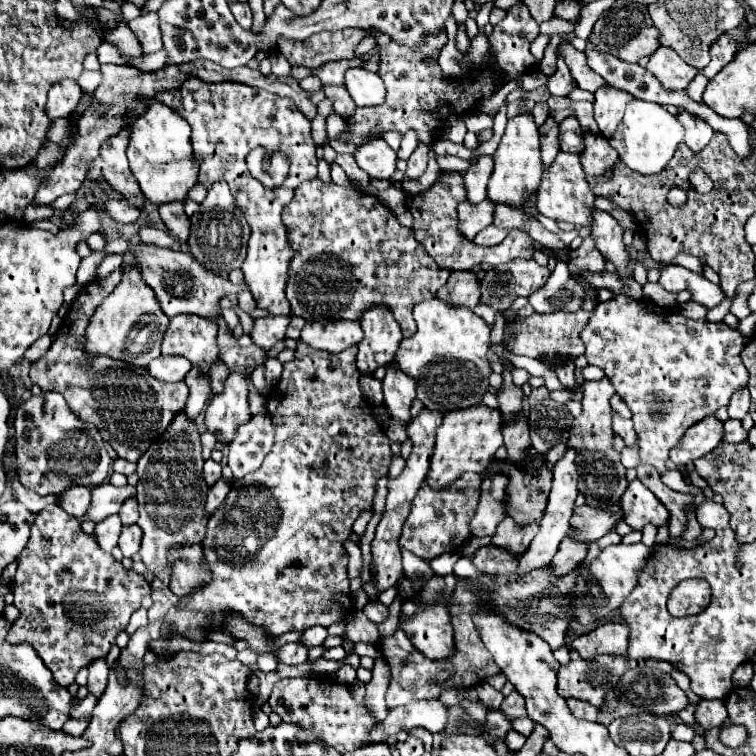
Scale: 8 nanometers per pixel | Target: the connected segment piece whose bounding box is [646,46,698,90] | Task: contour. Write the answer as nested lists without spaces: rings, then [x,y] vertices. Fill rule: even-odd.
[[[660,46],[650,56],[650,62],[646,68],[668,90],[684,90],[694,80],[694,76],[698,74],[698,70],[690,68],[688,62],[680,60],[680,56],[676,52],[672,52],[672,48],[664,48],[664,46]]]

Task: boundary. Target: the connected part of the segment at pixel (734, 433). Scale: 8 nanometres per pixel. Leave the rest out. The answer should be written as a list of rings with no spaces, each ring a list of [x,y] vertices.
[[[728,418],[724,422],[724,440],[726,442],[742,442],[742,440],[746,440],[746,436],[748,436],[748,432],[742,428],[740,420]]]

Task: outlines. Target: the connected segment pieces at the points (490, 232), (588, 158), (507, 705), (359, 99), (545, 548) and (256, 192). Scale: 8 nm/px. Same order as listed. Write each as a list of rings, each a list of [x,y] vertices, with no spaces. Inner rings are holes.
[[[490,224],[488,228],[484,228],[482,232],[476,234],[474,242],[480,246],[494,246],[494,244],[500,244],[506,238],[506,234],[508,234],[506,228],[498,228],[498,226]]]
[[[586,134],[586,148],[582,152],[582,166],[586,174],[604,174],[608,168],[612,168],[618,160],[616,150],[608,146],[608,140],[604,134]]]
[[[512,692],[510,696],[504,698],[500,710],[510,716],[510,718],[524,718],[526,716],[526,708],[524,708],[524,700],[518,692]]]
[[[350,68],[346,72],[346,90],[358,106],[378,106],[386,100],[386,88],[380,76],[364,68]]]
[[[568,448],[568,452],[564,454],[564,458],[560,458],[554,468],[554,478],[552,478],[552,490],[550,490],[550,498],[548,498],[548,506],[546,506],[546,512],[542,516],[542,528],[540,532],[534,536],[534,540],[530,542],[528,550],[522,554],[520,558],[520,574],[526,574],[530,572],[532,568],[538,568],[538,566],[544,566],[548,562],[552,562],[554,554],[558,552],[558,544],[562,542],[562,538],[568,534],[568,524],[570,524],[570,518],[572,518],[572,512],[574,512],[574,502],[578,498],[578,472],[576,472],[576,450],[574,448]]]
[[[196,76],[184,80],[178,88],[160,90],[156,100],[170,106],[190,124],[192,156],[200,164],[198,184],[210,188],[220,180],[228,182],[236,204],[244,208],[244,218],[248,220],[252,234],[248,240],[248,254],[242,264],[242,272],[256,304],[266,308],[270,314],[290,314],[286,282],[294,252],[288,244],[288,232],[284,230],[280,212],[292,200],[294,190],[302,180],[316,178],[318,158],[308,118],[294,106],[290,98],[280,98],[266,90],[256,90],[236,82],[210,84]],[[254,146],[264,146],[264,162],[268,162],[272,152],[279,151],[288,156],[290,172],[282,186],[264,188],[256,178],[250,176],[244,158]]]

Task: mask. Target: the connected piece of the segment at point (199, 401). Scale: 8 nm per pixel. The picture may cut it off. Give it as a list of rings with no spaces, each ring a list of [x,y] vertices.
[[[190,370],[186,376],[186,384],[190,386],[190,396],[186,402],[186,414],[188,414],[188,418],[196,418],[208,402],[210,376],[208,376],[208,372],[204,372],[204,376],[200,376],[200,372]]]

